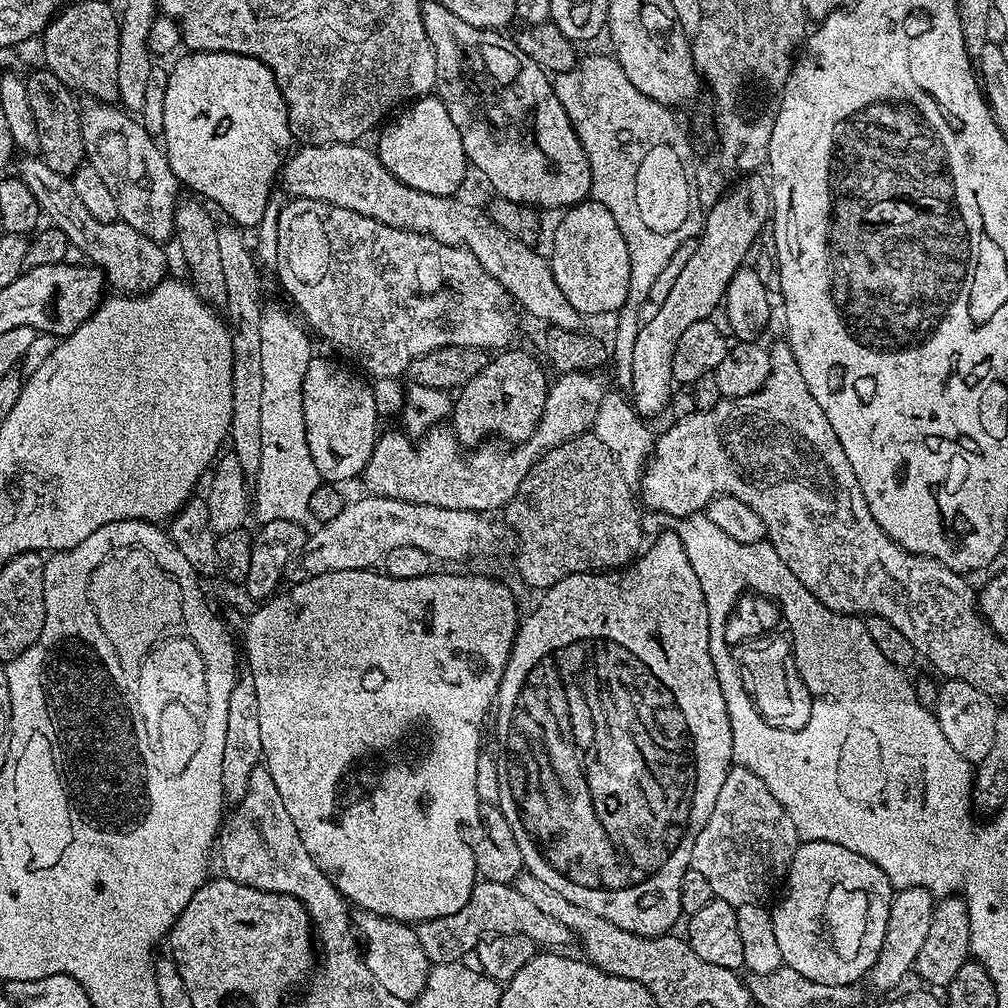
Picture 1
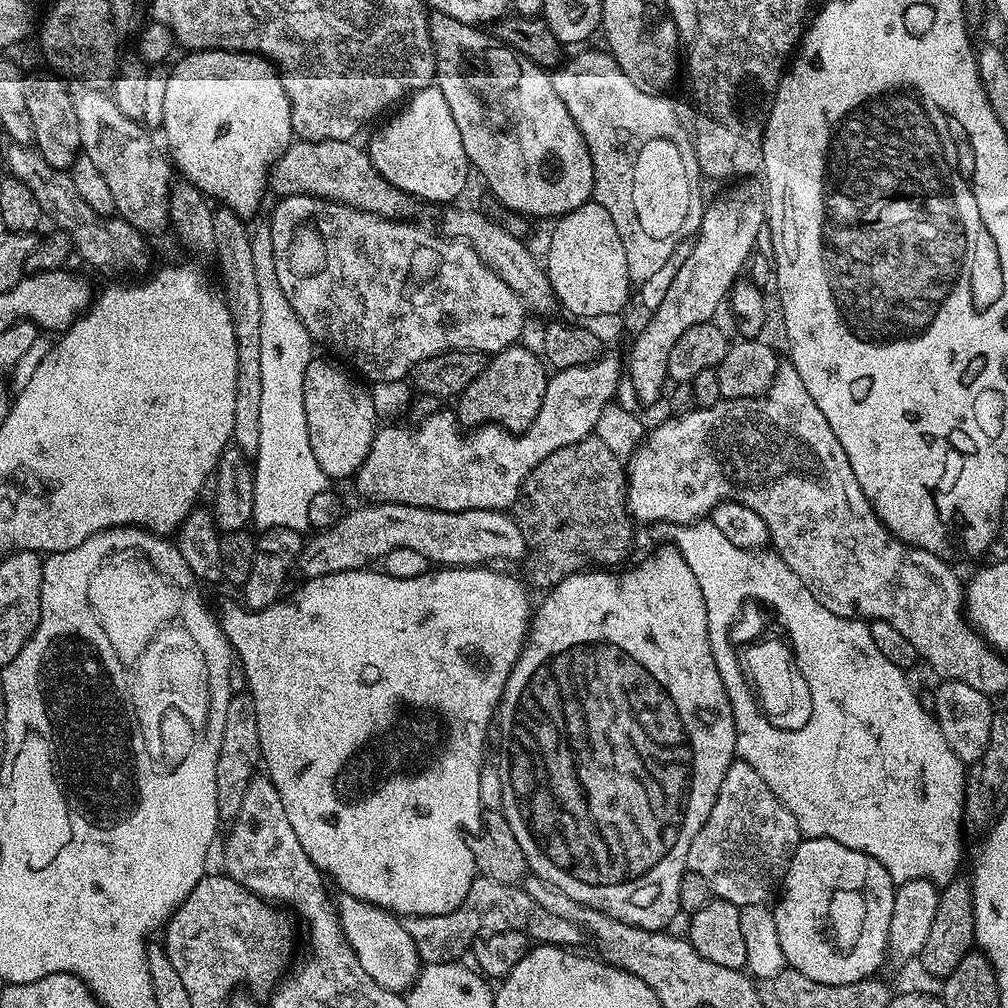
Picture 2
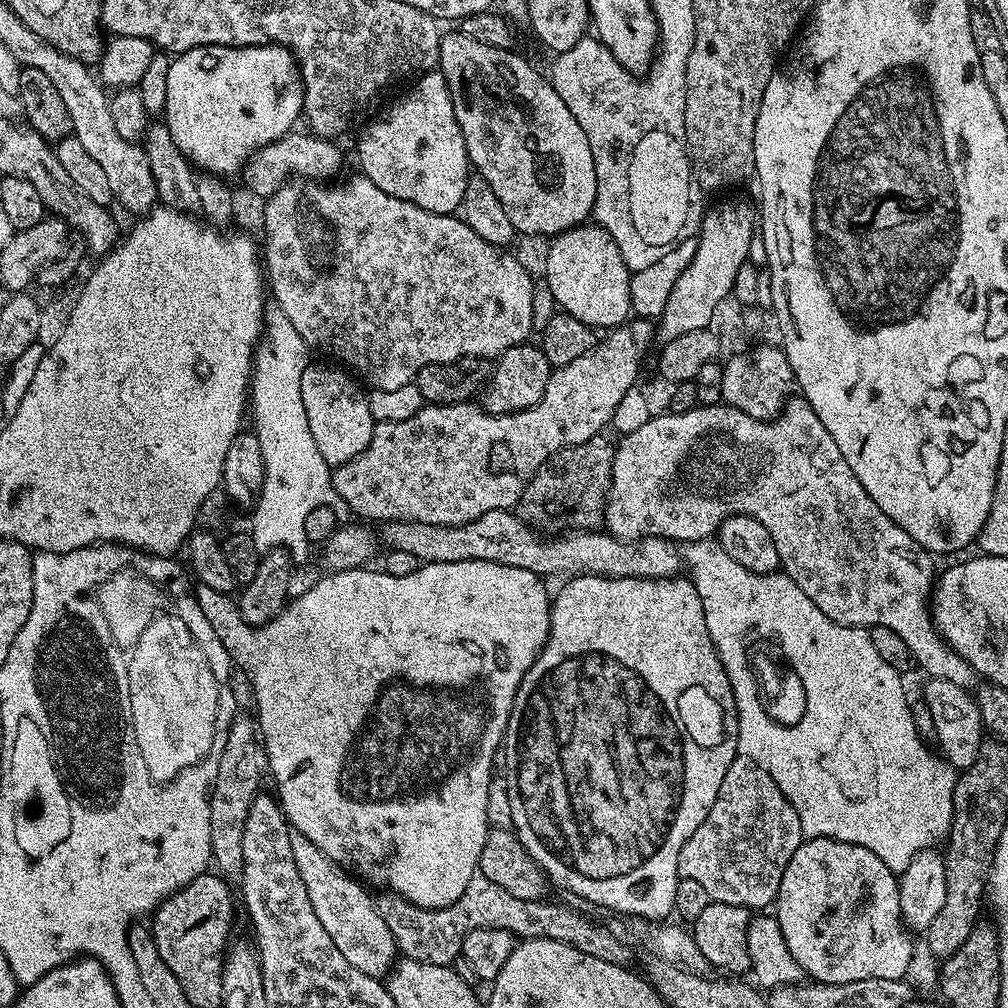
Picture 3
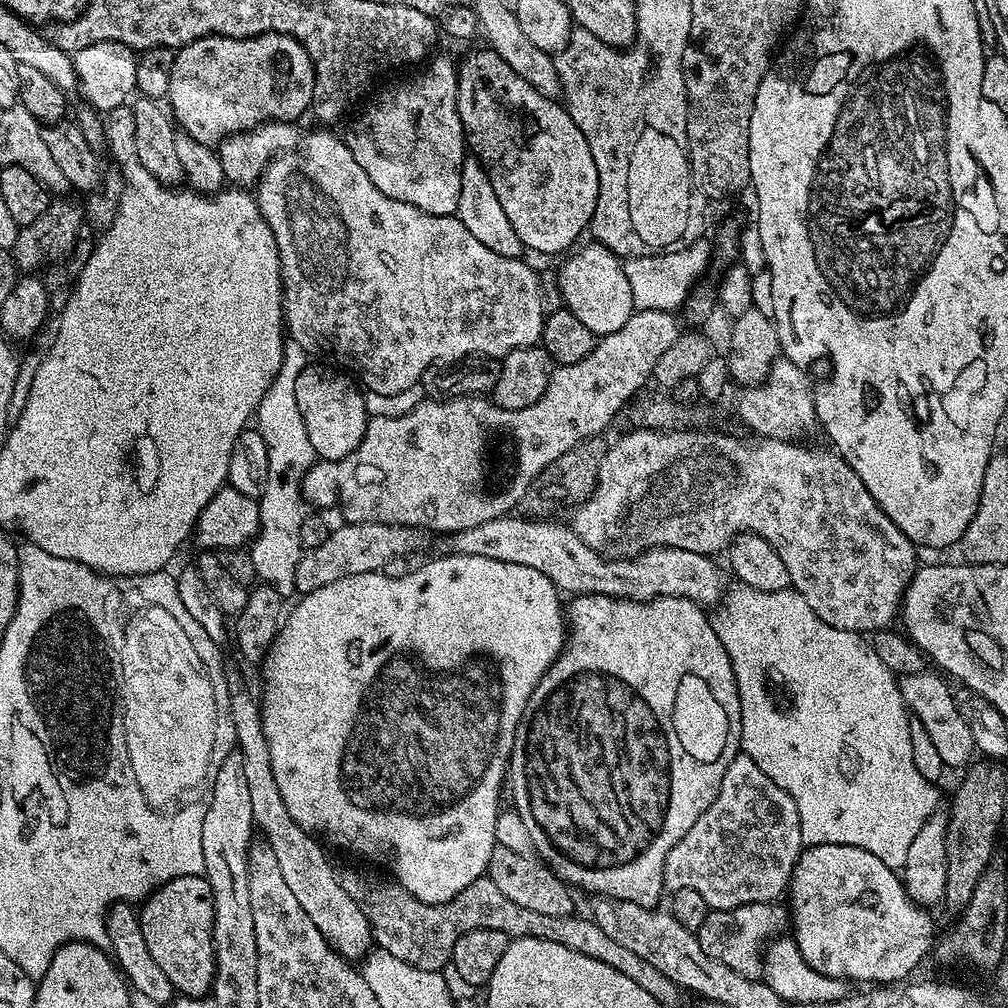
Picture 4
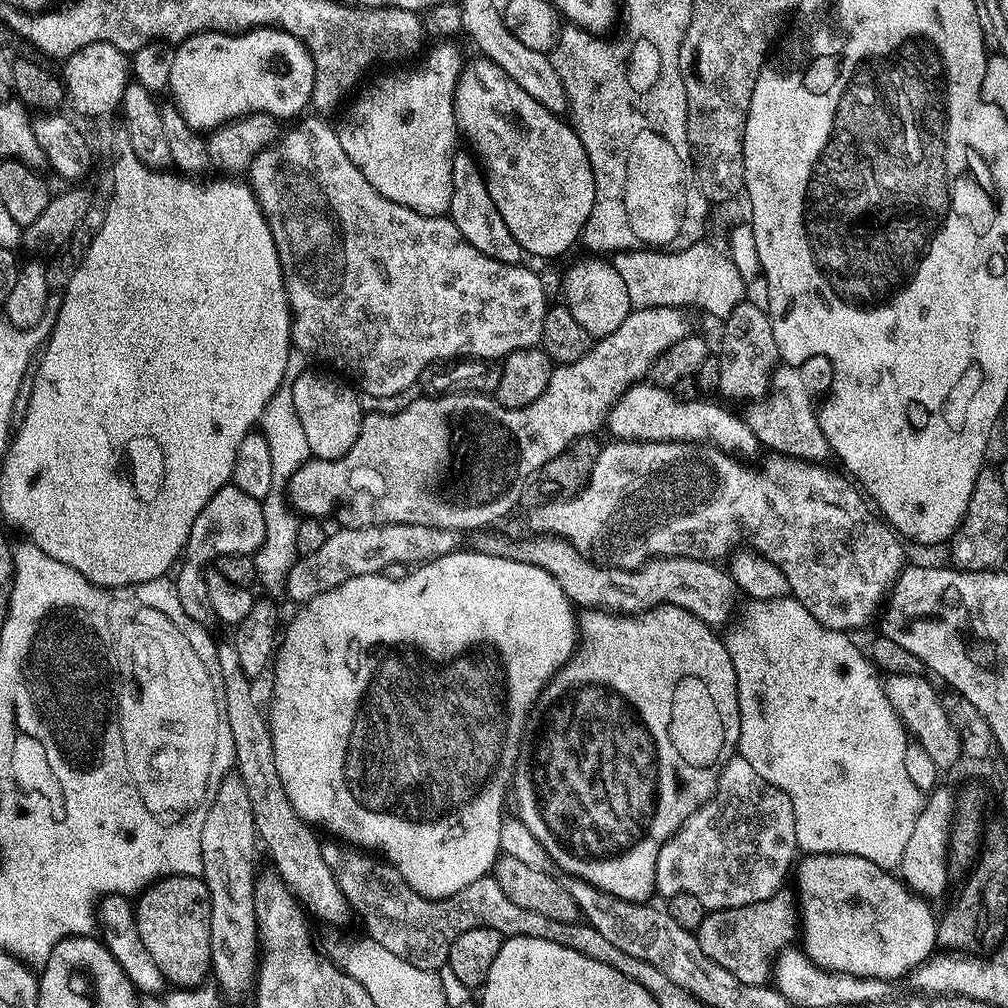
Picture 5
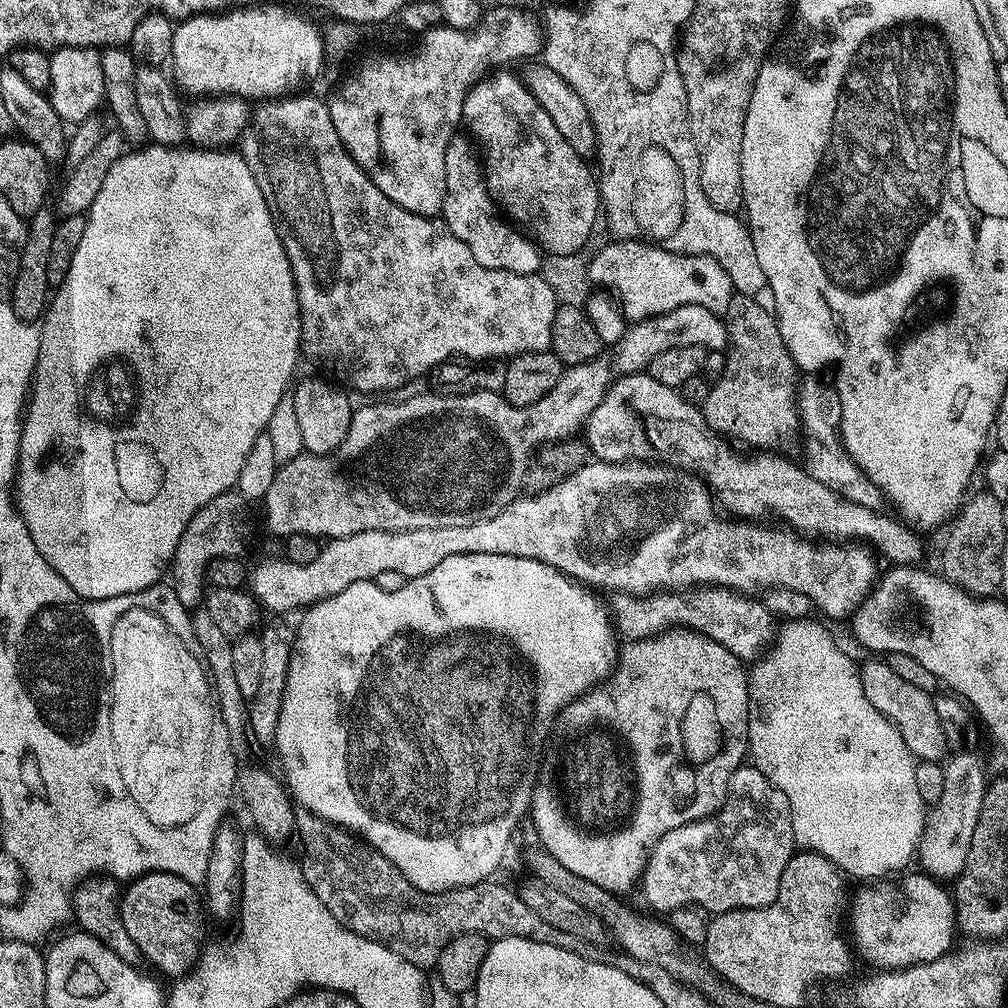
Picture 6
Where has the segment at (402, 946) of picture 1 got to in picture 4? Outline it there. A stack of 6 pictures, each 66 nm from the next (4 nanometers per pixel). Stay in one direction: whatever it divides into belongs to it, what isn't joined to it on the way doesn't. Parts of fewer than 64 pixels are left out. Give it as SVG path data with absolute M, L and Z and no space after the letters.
M229 667L228 697L230 698L230 718L236 731L235 747L242 758L242 770L246 770L246 782L250 785L250 806L255 825L262 831L263 839L274 850L278 858L278 867L282 869L282 878L286 878L286 886L290 886L290 894L298 898L298 906L306 910L310 922L318 926L318 930L328 939L328 943L344 957L352 962L368 955L373 947L372 931L368 925L366 914L346 894L340 884L337 869L332 869L326 853L320 849L321 841L313 833L298 826L294 818L290 818L290 810L286 810L286 802L282 802L282 794L278 790L278 782L274 782L274 770L270 766L270 746L266 742L264 727L260 721L261 701L252 697L246 681L240 677L236 668Z

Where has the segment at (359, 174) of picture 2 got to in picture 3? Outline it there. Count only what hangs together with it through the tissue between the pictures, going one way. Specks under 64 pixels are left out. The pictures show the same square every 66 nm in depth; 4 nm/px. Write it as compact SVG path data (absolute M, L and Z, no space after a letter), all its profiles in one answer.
M293 130L252 153L243 173L244 184L254 195L267 198L274 195L293 177L317 182L331 181L336 178L332 176L338 175L340 167L344 164L344 156L336 144L339 143L322 136L311 135L304 130Z

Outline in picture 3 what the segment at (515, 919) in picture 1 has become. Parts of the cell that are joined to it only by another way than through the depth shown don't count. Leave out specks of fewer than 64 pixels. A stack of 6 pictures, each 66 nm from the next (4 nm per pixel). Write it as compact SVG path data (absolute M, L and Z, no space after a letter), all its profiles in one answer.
M479 874L470 878L466 890L462 890L462 898L445 908L414 906L406 898L387 890L381 891L374 903L378 914L382 916L382 922L386 922L390 934L394 934L397 953L405 960L434 966L455 965L462 950L462 942L470 930L497 928L526 940L562 942L566 946L574 946L574 950L582 954L590 954L590 958L602 958L602 962L625 966L633 963L631 950L614 933L595 924L590 917L564 904L548 904L545 899L514 898L514 894L502 890L502 886L494 886L490 878Z

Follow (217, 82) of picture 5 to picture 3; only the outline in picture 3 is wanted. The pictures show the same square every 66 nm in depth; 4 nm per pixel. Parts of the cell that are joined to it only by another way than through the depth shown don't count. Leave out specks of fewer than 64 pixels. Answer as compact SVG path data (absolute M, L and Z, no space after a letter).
M280 44L241 48L198 46L179 53L168 65L163 123L167 124L174 146L178 146L184 157L197 169L211 172L213 176L232 178L236 171L239 173L252 153L293 131L303 110L304 83L300 80L300 67L296 65L291 50Z

